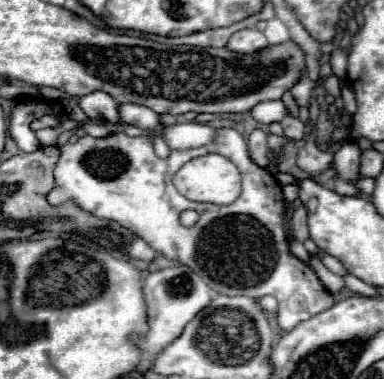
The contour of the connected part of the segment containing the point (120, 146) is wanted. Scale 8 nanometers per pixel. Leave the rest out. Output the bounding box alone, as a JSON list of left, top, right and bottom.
[47,129,335,331]

